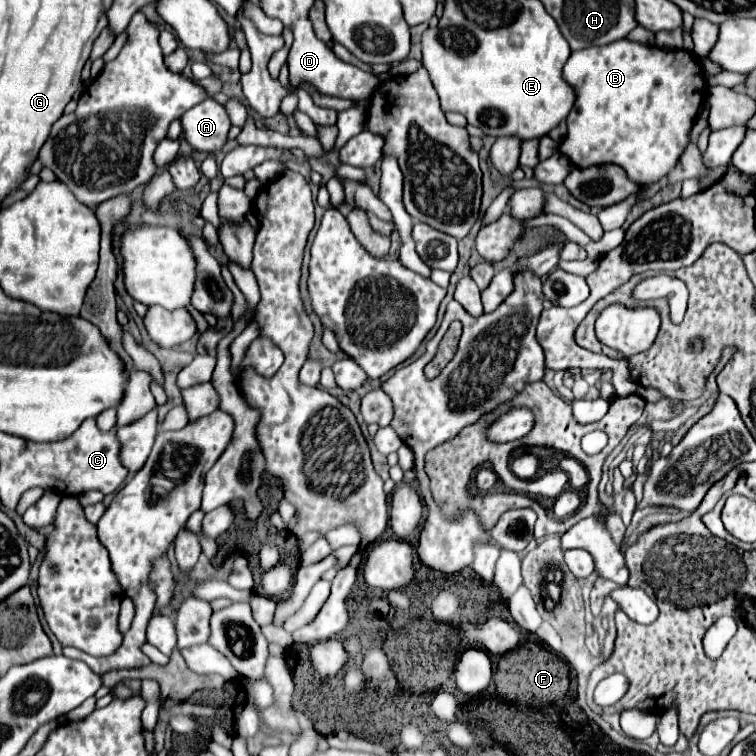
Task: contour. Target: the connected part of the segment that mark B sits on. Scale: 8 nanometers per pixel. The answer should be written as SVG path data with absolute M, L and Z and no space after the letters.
M625 38L617 40L615 44L607 44L603 48L585 48L583 52L571 52L571 56L563 68L563 80L567 80L567 84L571 84L571 88L575 88L575 108L571 108L571 112L567 116L567 136L559 144L559 152L563 152L579 168L587 168L587 166L595 166L595 164L619 164L627 172L627 178L639 186L655 184L673 170L673 166L677 164L679 156L683 154L683 150L687 146L687 134L689 134L689 130L691 130L691 126L699 114L699 106L707 98L707 86L705 86L703 70L691 52L687 52L687 50L663 50L657 46L643 46L637 42L629 42Z

